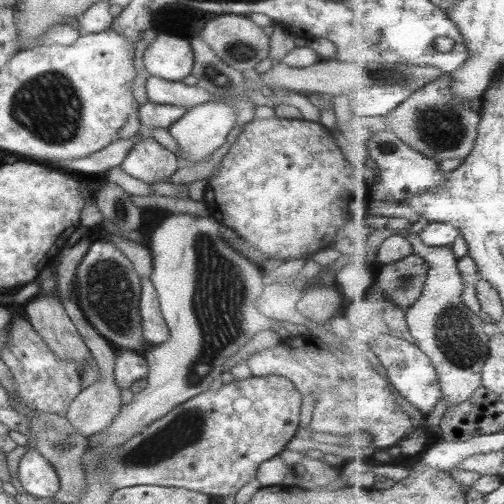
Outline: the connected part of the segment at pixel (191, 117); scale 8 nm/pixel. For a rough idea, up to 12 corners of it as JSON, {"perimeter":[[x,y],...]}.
{"perimeter":[[229,104],[189,107],[167,132],[179,168],[207,159],[237,121]]}

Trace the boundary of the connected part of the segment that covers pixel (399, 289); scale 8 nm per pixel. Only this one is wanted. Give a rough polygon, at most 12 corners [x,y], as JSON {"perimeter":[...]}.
{"perimeter":[[417,254],[379,265],[376,284],[406,311],[422,296],[430,264]]}

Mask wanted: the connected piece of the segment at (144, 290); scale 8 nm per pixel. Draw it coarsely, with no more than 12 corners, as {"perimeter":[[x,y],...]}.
{"perimeter":[[149,277],[140,279],[139,312],[148,348],[168,339]]}

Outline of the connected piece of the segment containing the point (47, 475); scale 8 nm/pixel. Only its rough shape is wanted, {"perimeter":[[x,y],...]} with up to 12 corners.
{"perimeter":[[24,446],[17,469],[24,492],[49,499],[59,488],[55,469]]}

